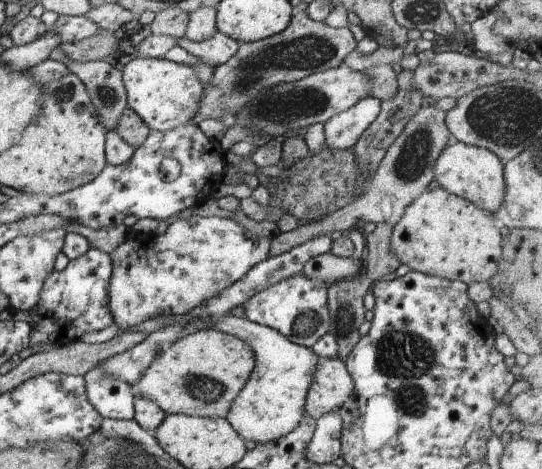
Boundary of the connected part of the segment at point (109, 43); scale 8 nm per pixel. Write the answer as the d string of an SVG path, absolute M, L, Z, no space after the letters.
M105 31L93 37L62 43L60 47L69 59L87 63L105 59L119 49L119 43L114 32Z

